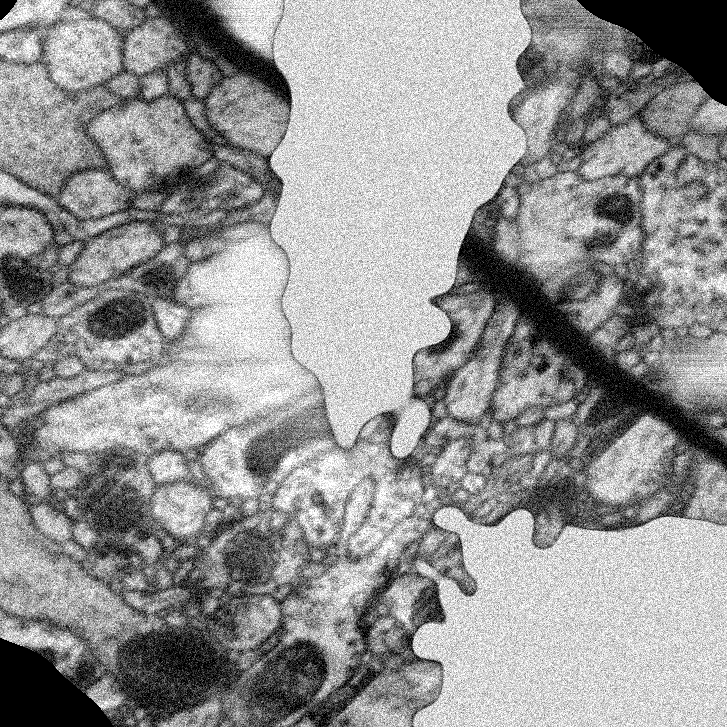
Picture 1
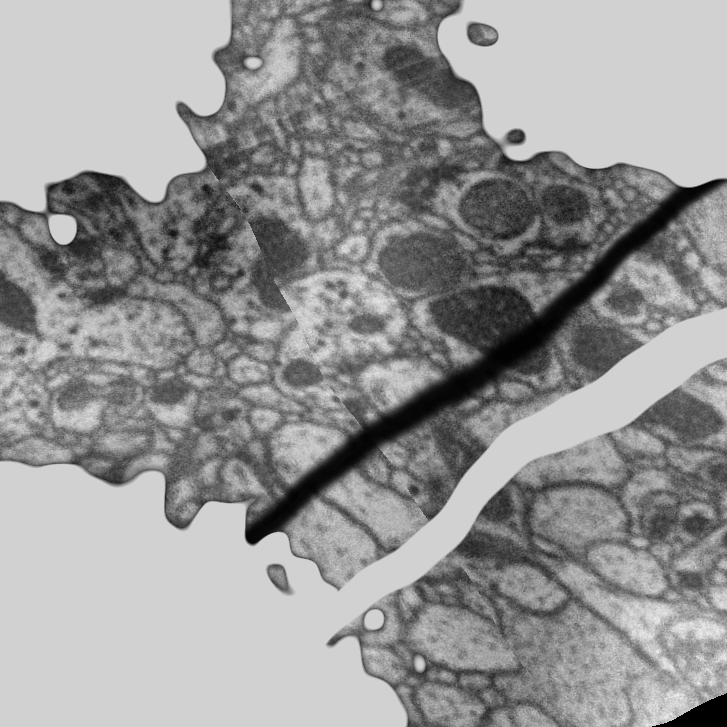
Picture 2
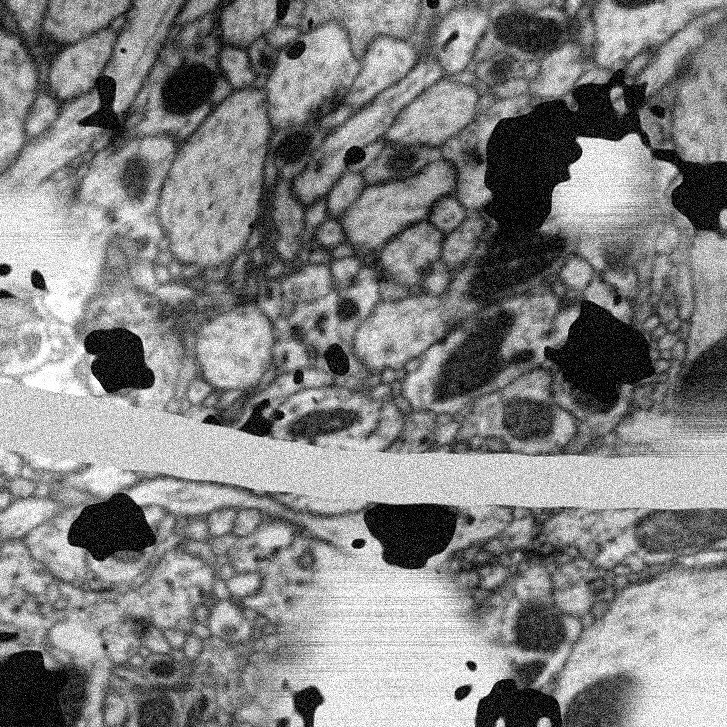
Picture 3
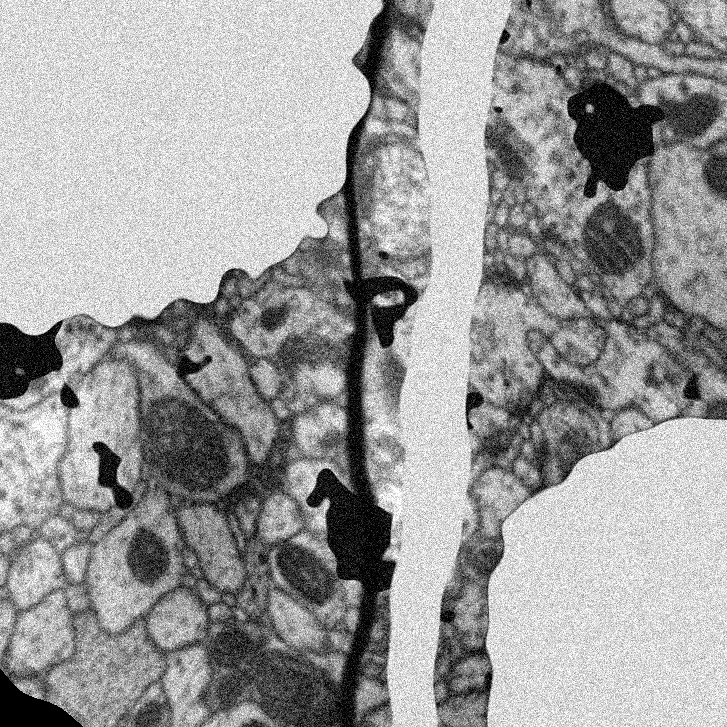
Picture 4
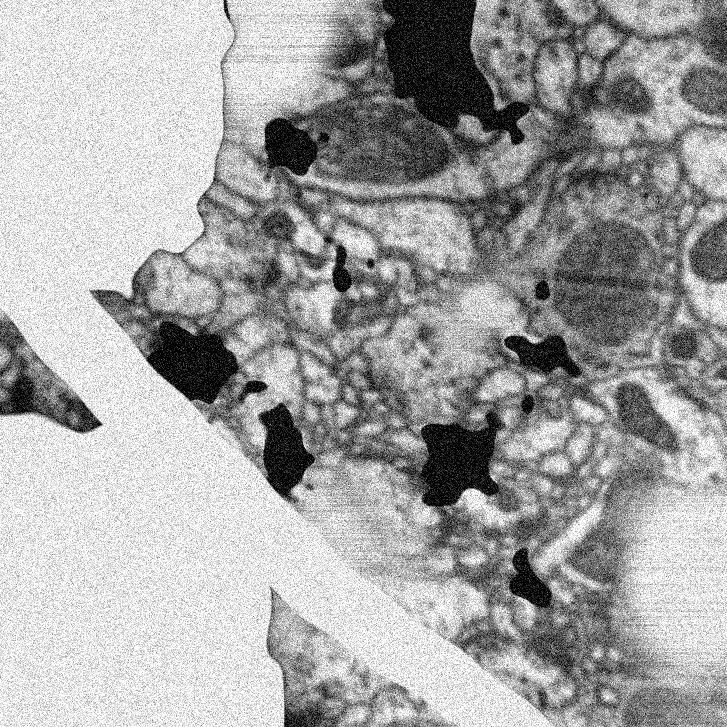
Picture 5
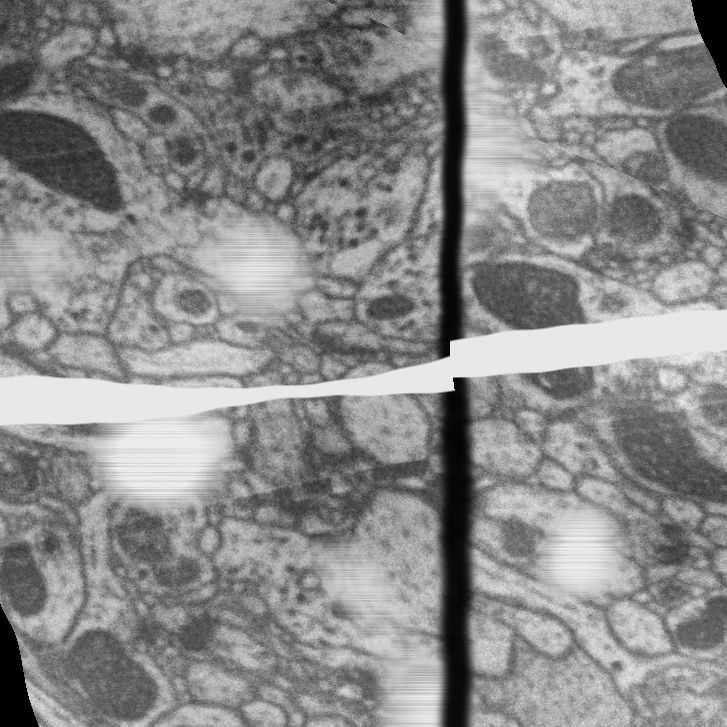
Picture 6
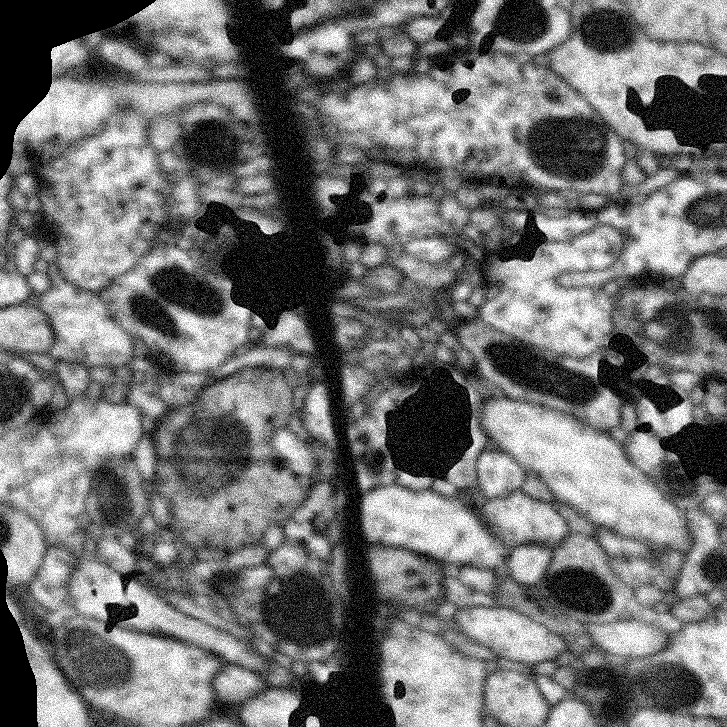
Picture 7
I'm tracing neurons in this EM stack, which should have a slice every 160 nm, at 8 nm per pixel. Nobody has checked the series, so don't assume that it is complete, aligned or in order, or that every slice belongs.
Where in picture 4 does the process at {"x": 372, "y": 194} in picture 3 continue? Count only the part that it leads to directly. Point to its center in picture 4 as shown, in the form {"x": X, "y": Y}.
{"x": 216, "y": 371}

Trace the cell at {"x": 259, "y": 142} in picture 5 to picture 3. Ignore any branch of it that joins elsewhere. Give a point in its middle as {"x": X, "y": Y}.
{"x": 445, "y": 214}

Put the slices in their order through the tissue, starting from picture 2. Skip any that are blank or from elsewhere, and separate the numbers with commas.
2, 6, 3, 1, 7, 4, 5

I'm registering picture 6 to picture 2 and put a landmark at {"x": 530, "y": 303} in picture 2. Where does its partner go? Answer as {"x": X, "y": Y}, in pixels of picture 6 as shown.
{"x": 581, "y": 298}

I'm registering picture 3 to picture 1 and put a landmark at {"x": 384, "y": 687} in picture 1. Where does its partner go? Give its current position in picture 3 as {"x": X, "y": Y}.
{"x": 622, "y": 601}

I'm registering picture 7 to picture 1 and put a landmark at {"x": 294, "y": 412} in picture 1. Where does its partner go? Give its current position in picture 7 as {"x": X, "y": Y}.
{"x": 536, "y": 393}

